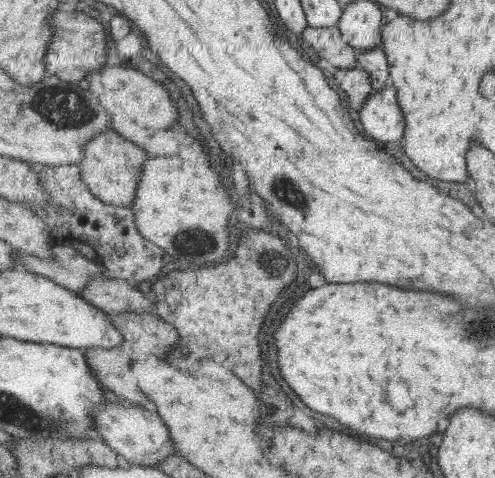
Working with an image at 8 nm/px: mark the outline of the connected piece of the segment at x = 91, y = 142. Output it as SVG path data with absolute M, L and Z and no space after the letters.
M109 128L100 131L96 137L88 139L82 147L82 154L84 157L77 166L81 168L82 178L89 186L89 191L104 203L130 207L135 200L142 167L149 160L148 152L134 144L132 140L125 141L124 136L115 132L115 129Z

